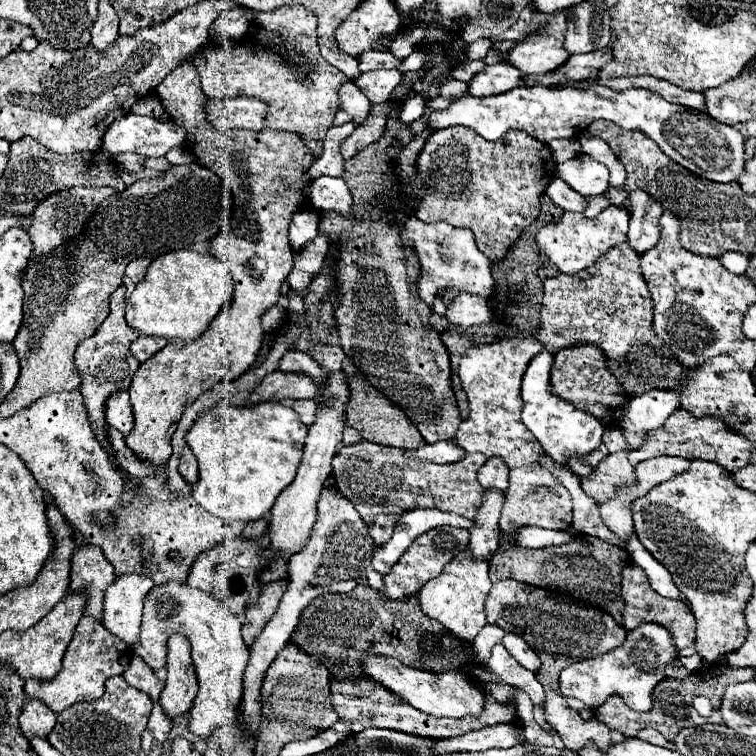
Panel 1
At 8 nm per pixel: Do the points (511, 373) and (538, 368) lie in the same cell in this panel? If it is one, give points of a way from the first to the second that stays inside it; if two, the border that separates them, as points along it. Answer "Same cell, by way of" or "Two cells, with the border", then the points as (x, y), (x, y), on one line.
Two cells, with the border (543, 449), (533, 436), (533, 433), (527, 430), (527, 427), (523, 424), (521, 388), (522, 379), (529, 362), (537, 354), (544, 351)

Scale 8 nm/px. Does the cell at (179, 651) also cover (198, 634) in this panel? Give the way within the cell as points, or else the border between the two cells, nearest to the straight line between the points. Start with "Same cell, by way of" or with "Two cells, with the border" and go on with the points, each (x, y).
Two cells, with the border (166, 667), (169, 638), (175, 634), (188, 638), (191, 645), (193, 668), (195, 669), (195, 676), (198, 682), (198, 692), (189, 714)

